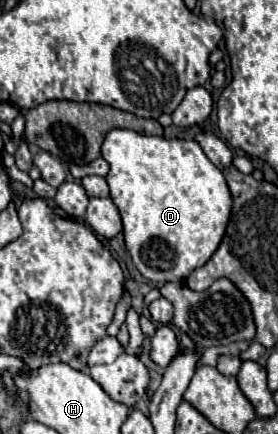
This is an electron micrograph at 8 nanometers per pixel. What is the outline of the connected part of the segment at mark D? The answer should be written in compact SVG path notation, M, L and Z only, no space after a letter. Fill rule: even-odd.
M132 130L108 132L102 144L102 158L110 164L106 176L110 198L120 210L126 248L130 250L138 272L152 284L184 282L192 270L202 268L212 258L226 232L232 212L232 196L224 174L204 156L198 142L142 136Z

